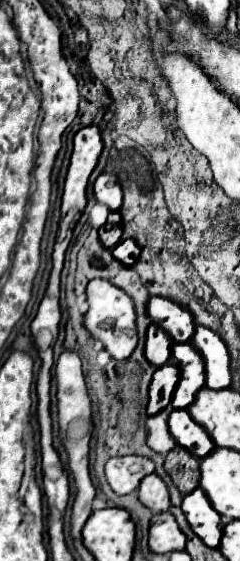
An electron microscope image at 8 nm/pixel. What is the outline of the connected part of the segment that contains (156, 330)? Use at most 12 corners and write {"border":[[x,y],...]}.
{"border":[[157,325],[147,335],[145,357],[153,365],[169,361],[171,337]]}

